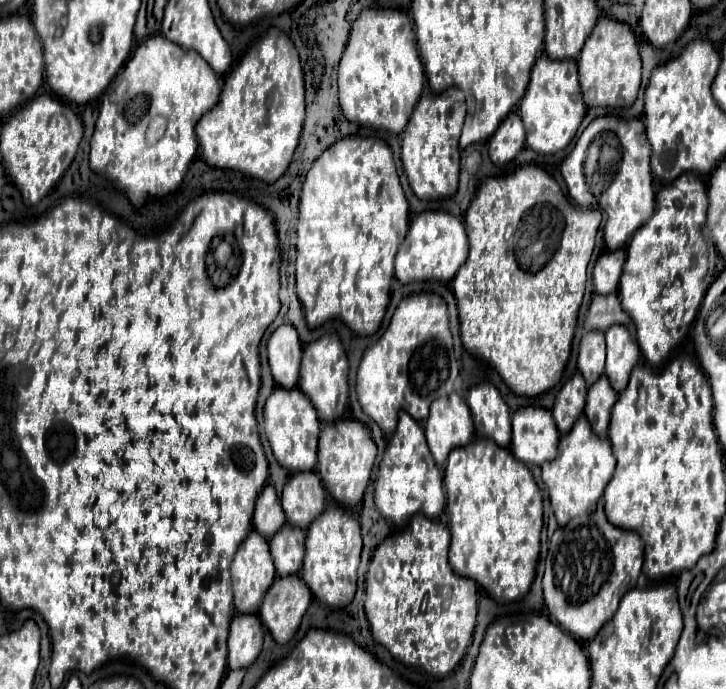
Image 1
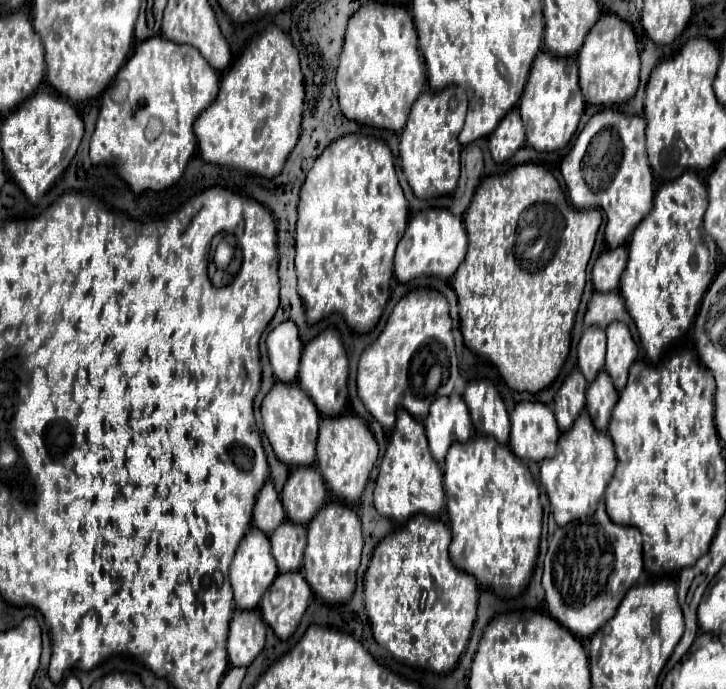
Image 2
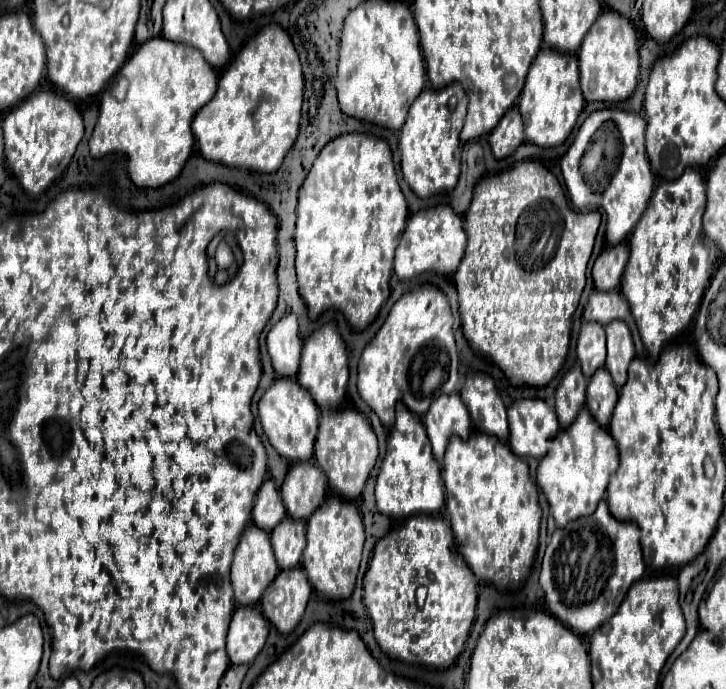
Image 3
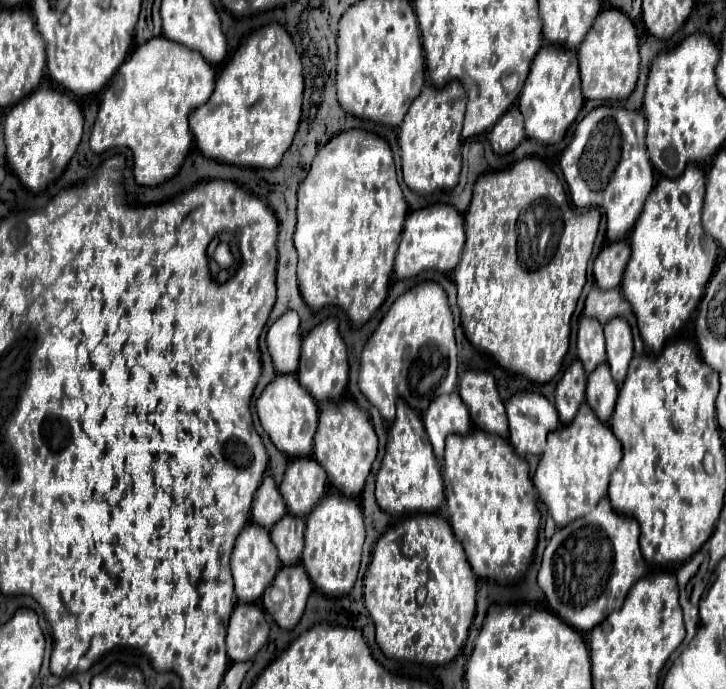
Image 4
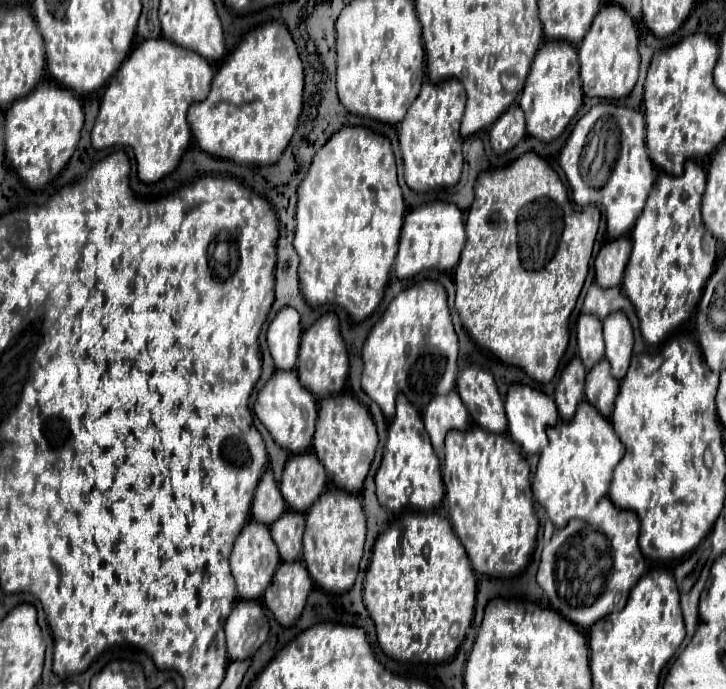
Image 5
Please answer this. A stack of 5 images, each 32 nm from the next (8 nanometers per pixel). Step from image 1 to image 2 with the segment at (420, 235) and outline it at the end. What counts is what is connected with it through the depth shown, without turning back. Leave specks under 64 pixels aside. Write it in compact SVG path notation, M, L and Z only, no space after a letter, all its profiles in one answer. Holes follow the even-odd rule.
M428 208L410 218L408 228L396 248L394 274L400 282L408 282L422 274L432 274L438 278L450 278L466 252L466 232L462 218L454 216L448 208Z

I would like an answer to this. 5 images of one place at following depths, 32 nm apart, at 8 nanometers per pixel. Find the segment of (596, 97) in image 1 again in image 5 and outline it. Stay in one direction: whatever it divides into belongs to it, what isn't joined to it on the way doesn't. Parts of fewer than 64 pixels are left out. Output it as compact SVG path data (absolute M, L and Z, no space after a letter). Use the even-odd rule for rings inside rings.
M606 4L596 14L584 40L576 46L580 60L582 90L596 98L626 98L638 80L638 30L628 12L618 4Z

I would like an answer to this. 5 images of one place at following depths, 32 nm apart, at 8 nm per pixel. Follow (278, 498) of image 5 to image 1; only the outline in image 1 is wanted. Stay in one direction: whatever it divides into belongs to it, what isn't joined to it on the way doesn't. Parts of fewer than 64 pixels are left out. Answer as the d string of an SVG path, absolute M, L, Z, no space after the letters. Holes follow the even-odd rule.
M272 484L264 486L264 490L260 492L258 500L256 500L256 508L254 508L254 520L252 520L254 528L266 536L268 540L274 536L274 532L286 524L286 516L284 510L280 506L280 500L276 496L276 490Z

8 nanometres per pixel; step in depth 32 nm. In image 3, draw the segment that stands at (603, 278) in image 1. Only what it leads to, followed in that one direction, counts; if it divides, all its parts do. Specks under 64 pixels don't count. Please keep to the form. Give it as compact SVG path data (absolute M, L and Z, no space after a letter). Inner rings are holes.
M616 244L606 248L594 262L592 278L598 290L614 290L620 286L624 266L628 262L628 246Z

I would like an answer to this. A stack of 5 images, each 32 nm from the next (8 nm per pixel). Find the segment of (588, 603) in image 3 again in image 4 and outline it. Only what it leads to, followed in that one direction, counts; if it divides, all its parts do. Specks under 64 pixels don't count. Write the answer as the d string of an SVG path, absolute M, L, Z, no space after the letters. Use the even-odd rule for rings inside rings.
M608 498L600 500L596 510L584 520L574 520L566 528L556 530L546 544L538 572L538 586L544 590L552 612L576 630L588 632L604 616L620 610L632 584L646 572L638 536L638 522L632 516L614 512Z

